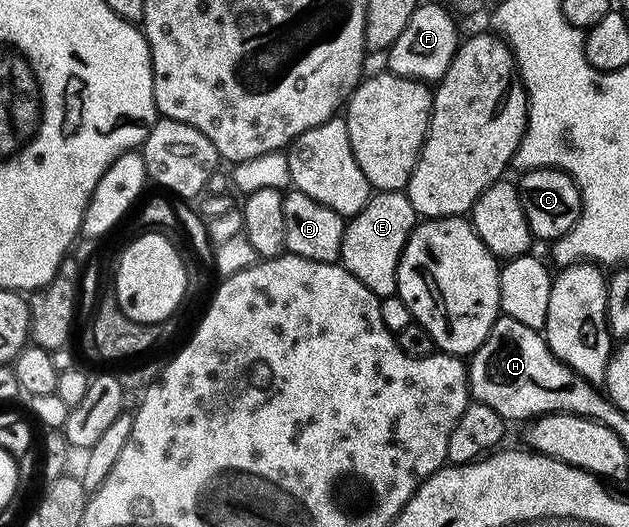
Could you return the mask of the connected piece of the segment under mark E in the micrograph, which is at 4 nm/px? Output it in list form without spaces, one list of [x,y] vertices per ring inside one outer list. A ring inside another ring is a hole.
[[[380,191],[372,194],[365,209],[346,220],[339,254],[341,266],[353,273],[353,277],[357,277],[357,281],[361,281],[361,285],[365,285],[365,289],[375,295],[386,297],[396,294],[401,253],[416,222],[413,205],[403,191]]]

